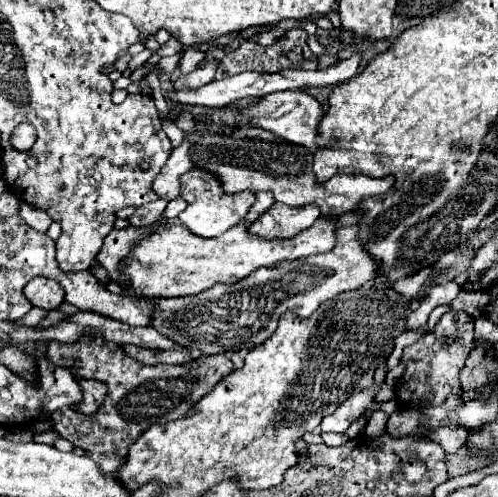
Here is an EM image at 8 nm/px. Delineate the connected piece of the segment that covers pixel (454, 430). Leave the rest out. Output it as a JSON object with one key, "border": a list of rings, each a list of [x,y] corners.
{"border":[[[440,425],[438,429],[428,429],[426,437],[430,441],[442,445],[448,455],[454,455],[454,453],[458,453],[464,447],[468,431],[462,425],[460,427],[458,425]]]}

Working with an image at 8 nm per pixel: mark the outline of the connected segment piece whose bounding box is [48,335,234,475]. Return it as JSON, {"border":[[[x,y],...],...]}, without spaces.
{"border":[[[84,335],[78,343],[58,343],[52,341],[48,345],[48,355],[54,363],[60,363],[64,357],[74,357],[78,365],[78,375],[82,379],[98,379],[108,385],[108,397],[96,415],[84,415],[78,411],[58,411],[52,415],[54,429],[62,435],[62,439],[72,441],[76,447],[86,449],[86,453],[102,463],[104,471],[110,475],[118,473],[122,465],[126,465],[128,447],[154,423],[168,423],[186,415],[202,395],[208,395],[226,375],[234,371],[228,355],[202,355],[182,365],[154,365],[146,367],[134,363],[124,349],[116,343],[104,341],[102,337]]]}

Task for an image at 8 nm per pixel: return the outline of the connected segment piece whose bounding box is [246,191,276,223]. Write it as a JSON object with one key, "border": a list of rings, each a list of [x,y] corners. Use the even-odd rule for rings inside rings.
{"border":[[[262,191],[262,193],[258,193],[256,195],[256,203],[252,205],[252,209],[250,209],[250,213],[246,215],[246,221],[256,221],[264,211],[268,211],[272,205],[274,205],[276,201],[274,201],[274,195],[270,193],[270,191]]]}

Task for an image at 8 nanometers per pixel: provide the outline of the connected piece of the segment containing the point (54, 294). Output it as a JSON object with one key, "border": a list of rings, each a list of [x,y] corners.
{"border":[[[34,277],[34,281],[30,281],[24,287],[24,295],[32,301],[32,305],[44,307],[44,309],[56,309],[58,305],[64,303],[64,291],[62,285],[58,285],[54,279],[46,279],[46,277]]]}

